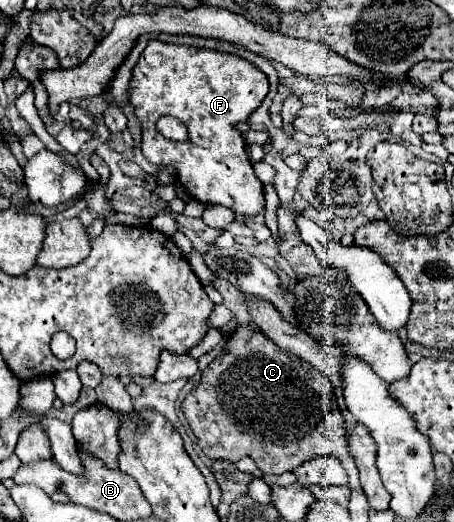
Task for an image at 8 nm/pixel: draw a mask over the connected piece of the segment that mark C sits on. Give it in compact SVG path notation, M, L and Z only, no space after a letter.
M238 326L220 356L212 360L212 364L204 370L200 384L184 398L182 412L198 438L198 446L212 460L238 462L244 456L250 456L256 466L264 474L284 474L298 468L302 462L330 454L340 460L344 470L350 476L350 488L360 488L358 468L354 458L348 452L346 438L346 422L340 414L334 390L324 374L306 362L294 358L280 346L276 346L270 338L266 338L256 326Z

